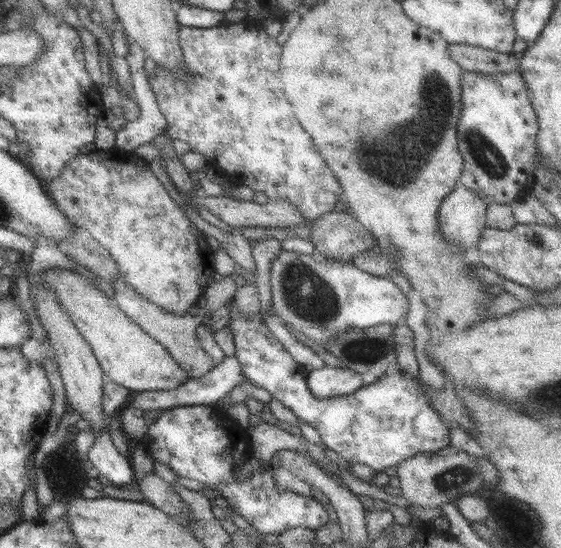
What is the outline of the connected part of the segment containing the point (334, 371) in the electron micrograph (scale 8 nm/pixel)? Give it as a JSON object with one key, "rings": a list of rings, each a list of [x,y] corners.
{"rings":[[[326,366],[309,371],[307,377],[310,392],[320,399],[352,394],[363,387],[364,375],[344,366]]]}

